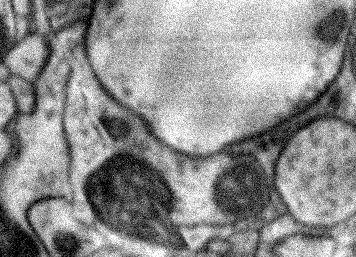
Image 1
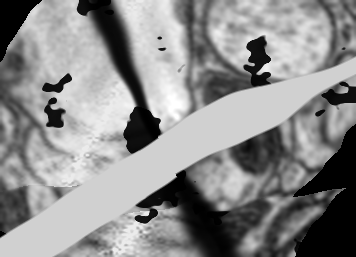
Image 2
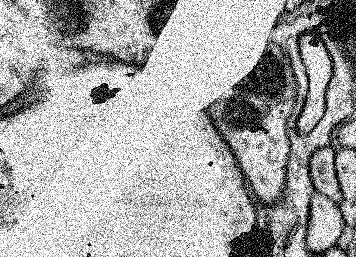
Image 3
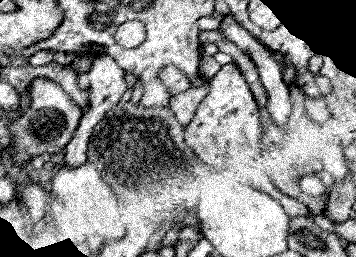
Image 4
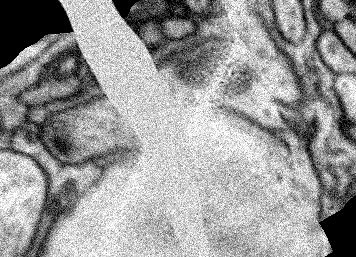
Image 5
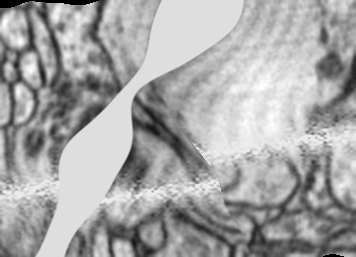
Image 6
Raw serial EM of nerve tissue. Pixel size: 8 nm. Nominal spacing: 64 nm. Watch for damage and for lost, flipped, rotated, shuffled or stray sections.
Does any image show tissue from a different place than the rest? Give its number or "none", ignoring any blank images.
4

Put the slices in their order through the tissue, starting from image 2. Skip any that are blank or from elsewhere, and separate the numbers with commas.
2, 1, 3, 5, 6

